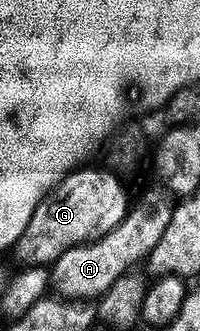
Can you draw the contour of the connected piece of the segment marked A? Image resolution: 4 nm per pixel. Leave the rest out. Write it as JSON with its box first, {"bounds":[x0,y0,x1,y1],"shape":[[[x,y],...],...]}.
{"bounds":[51,186,175,298],"shape":[[[158,186],[147,189],[138,200],[136,197],[132,201],[129,212],[123,222],[115,226],[115,230],[59,254],[59,258],[51,265],[52,287],[65,298],[100,298],[111,282],[115,282],[115,278],[148,257],[159,238],[163,238],[163,230],[167,230],[167,222],[171,222],[174,207],[175,200],[168,188]]]}

